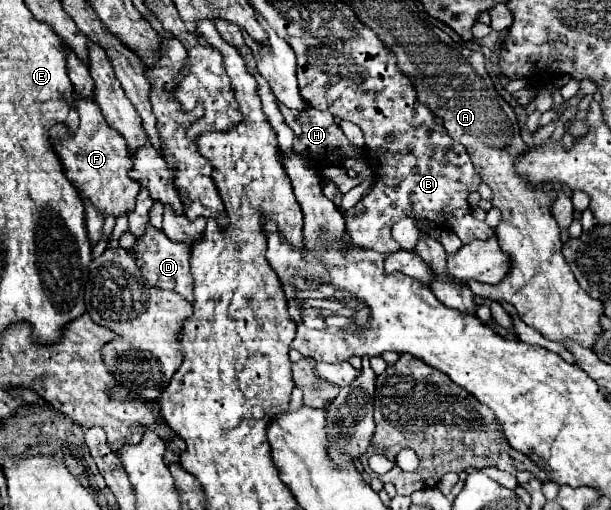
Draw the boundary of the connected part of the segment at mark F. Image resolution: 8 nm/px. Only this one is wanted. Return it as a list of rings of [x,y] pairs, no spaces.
[[[77,100],[77,112],[81,116],[81,124],[77,130],[69,130],[63,124],[55,124],[49,130],[55,150],[65,166],[67,178],[75,184],[81,198],[89,200],[101,212],[101,216],[119,218],[127,212],[133,212],[139,186],[129,178],[133,160],[129,156],[125,138],[107,124],[105,116],[93,100]]]

